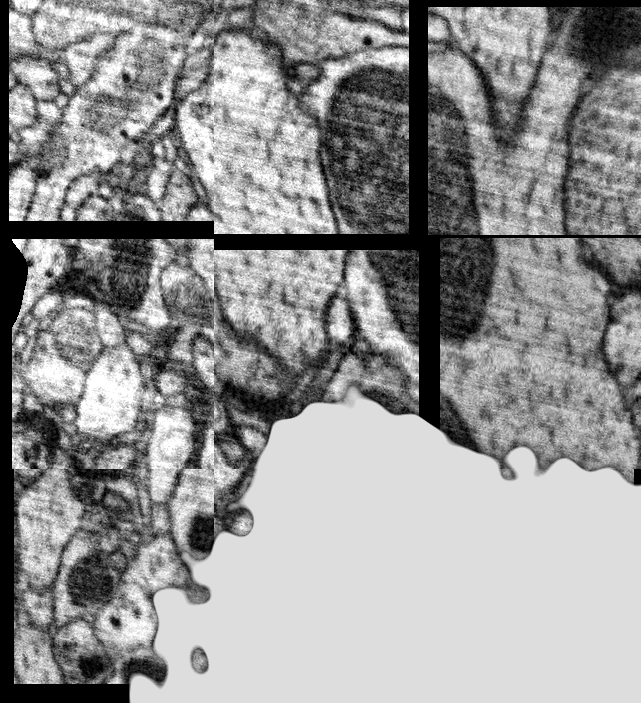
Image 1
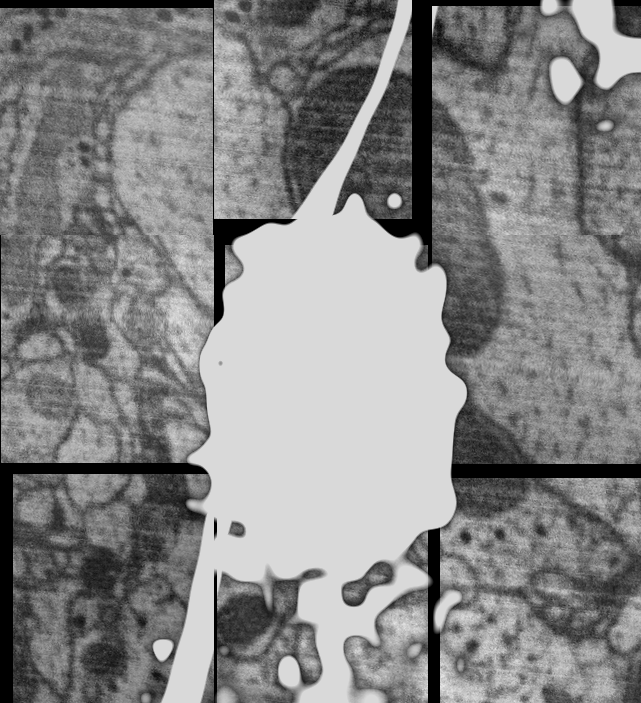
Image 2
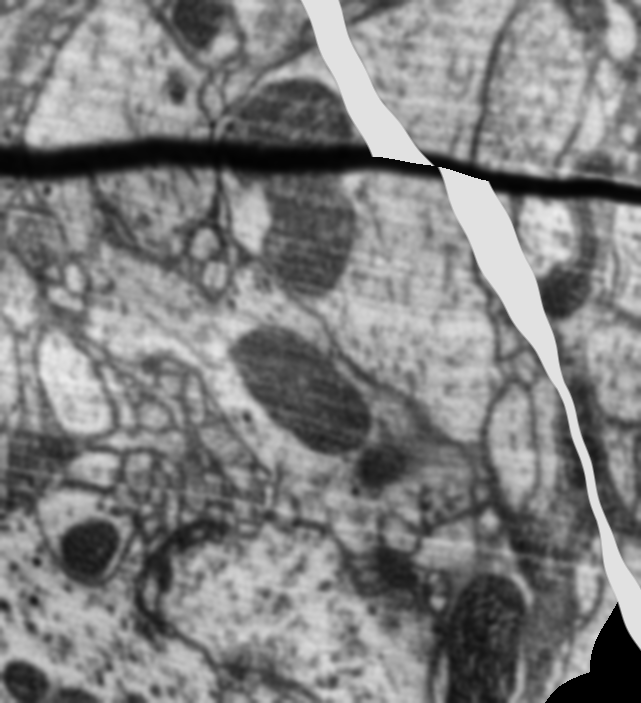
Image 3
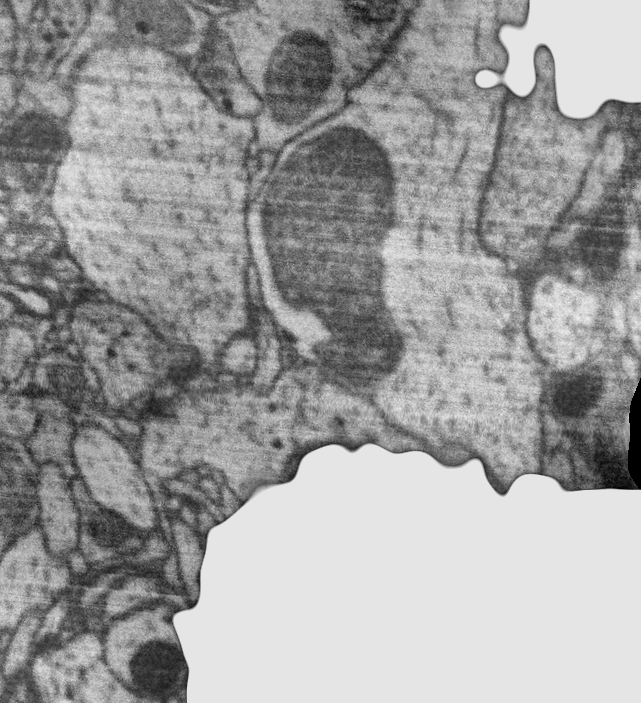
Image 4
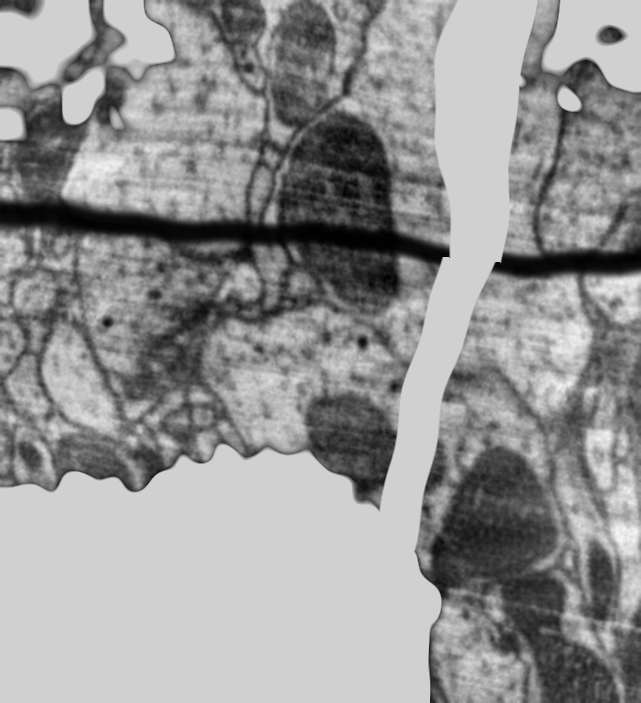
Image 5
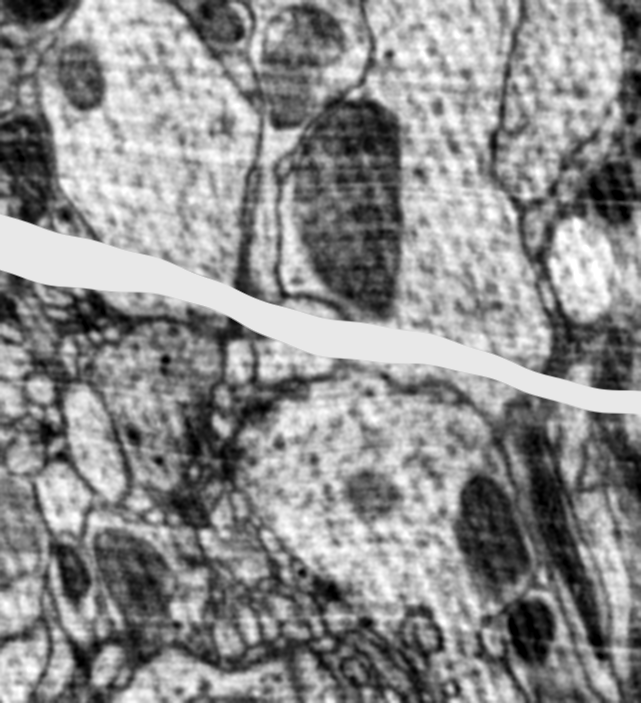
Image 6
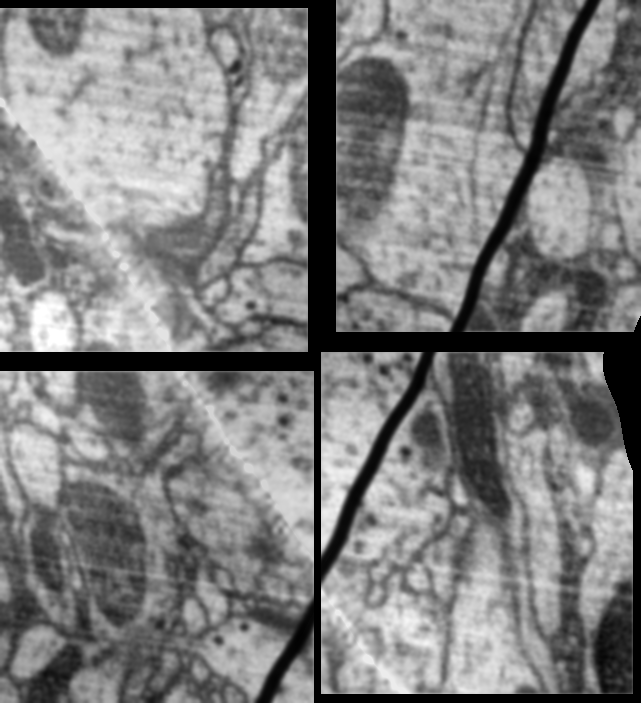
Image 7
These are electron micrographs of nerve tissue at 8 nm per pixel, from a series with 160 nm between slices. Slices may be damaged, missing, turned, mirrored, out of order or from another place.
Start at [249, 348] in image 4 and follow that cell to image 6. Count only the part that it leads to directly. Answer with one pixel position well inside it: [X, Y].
[240, 368]

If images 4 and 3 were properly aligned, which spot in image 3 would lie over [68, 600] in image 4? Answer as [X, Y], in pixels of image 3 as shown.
[2, 480]

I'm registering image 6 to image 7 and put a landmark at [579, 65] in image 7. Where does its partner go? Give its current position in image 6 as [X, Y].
[594, 99]

